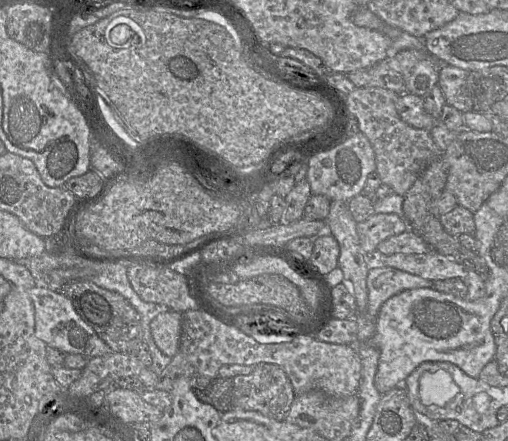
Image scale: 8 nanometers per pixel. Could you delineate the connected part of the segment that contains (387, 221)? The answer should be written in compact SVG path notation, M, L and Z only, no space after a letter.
M375 213L367 220L357 223L356 230L364 253L376 253L380 242L409 229L404 218L394 213Z

